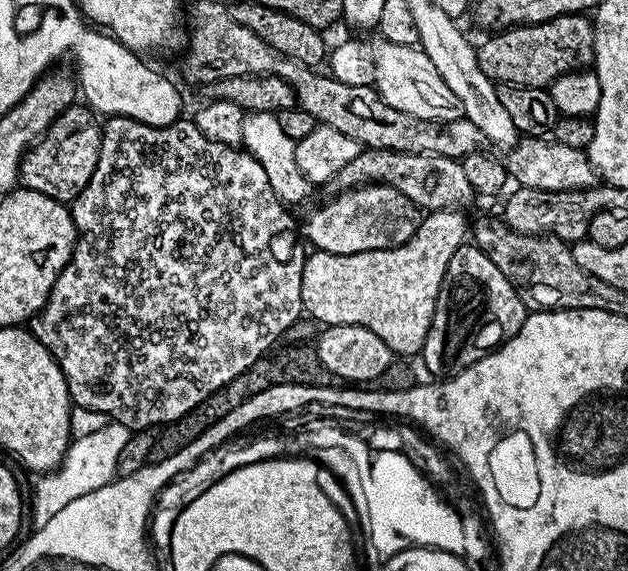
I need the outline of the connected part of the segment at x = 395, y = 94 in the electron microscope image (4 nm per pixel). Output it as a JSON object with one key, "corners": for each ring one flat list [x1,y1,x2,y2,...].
{"corners":[[384,40,379,44,380,46,376,45,373,50,375,59,373,85,385,100,385,104,389,104,389,108,409,112,409,116,421,116,421,120,448,122,463,117,461,100,457,100,449,84,445,84,437,68,433,68,433,60,425,56,423,49,418,45,398,46]]}

